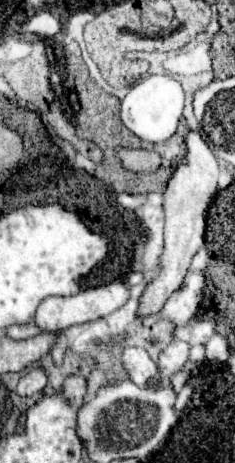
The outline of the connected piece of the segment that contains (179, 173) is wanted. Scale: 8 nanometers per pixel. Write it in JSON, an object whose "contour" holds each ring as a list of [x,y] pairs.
{"contour":[[[188,133],[186,147],[188,147],[188,161],[176,169],[172,179],[166,187],[166,227],[164,227],[164,253],[160,257],[160,271],[158,275],[148,283],[138,315],[150,315],[160,311],[164,301],[170,297],[172,291],[176,291],[188,271],[188,265],[196,251],[204,245],[204,227],[206,227],[206,209],[218,191],[218,165],[216,157],[210,155],[208,149],[202,149],[206,145],[198,133]]]}

